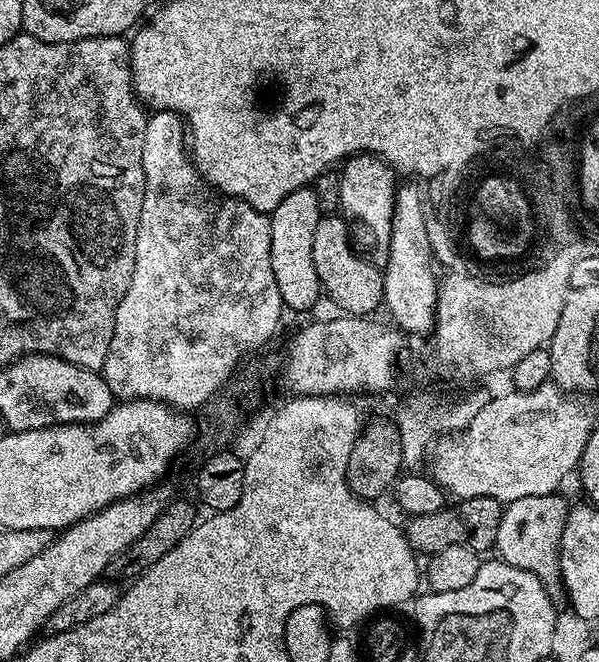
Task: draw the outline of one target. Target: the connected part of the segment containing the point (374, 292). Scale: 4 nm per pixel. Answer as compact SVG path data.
M321 215L317 228L314 229L314 270L318 270L320 287L323 295L337 304L341 313L361 318L371 317L372 312L381 311L384 302L384 274L368 260L356 256L352 244L348 241L349 221L343 215Z

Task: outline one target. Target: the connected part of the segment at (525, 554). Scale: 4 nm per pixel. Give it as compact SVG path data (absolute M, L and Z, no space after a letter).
M555 491L545 496L530 494L526 498L507 501L503 505L504 513L498 522L498 538L494 545L495 555L499 559L504 560L510 566L518 566L518 570L530 570L530 574L534 574L544 584L548 599L553 602L563 601L566 596L564 581L560 578L560 539L562 530L566 526L570 500L560 495L559 491Z

